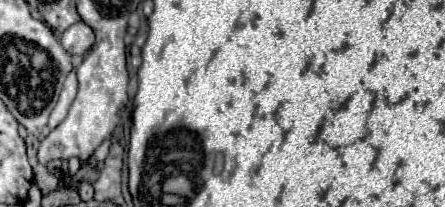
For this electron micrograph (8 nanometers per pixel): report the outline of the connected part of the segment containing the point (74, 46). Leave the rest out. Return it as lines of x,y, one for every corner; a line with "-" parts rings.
77,22
71,28
67,28
61,36
61,44
71,54
85,54
95,42
93,30
85,22

